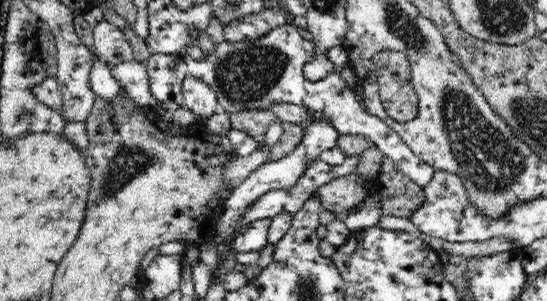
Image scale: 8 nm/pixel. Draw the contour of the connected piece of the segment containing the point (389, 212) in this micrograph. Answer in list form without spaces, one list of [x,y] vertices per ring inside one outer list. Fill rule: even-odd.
[[[384,155],[378,176],[365,181],[368,195],[379,198],[381,216],[410,218],[424,202],[424,189],[411,181],[395,162]]]

